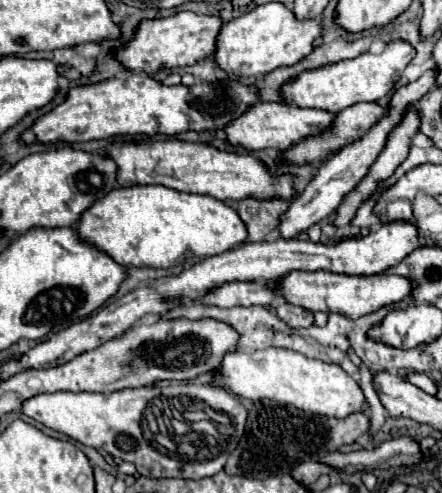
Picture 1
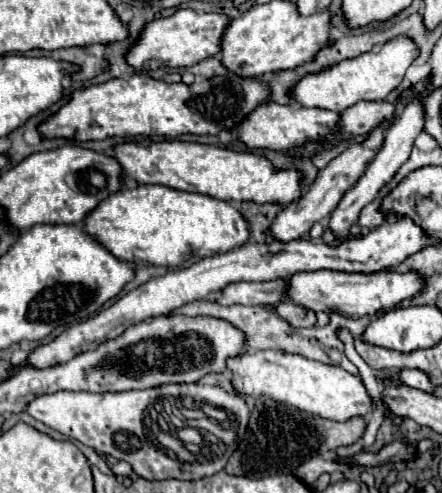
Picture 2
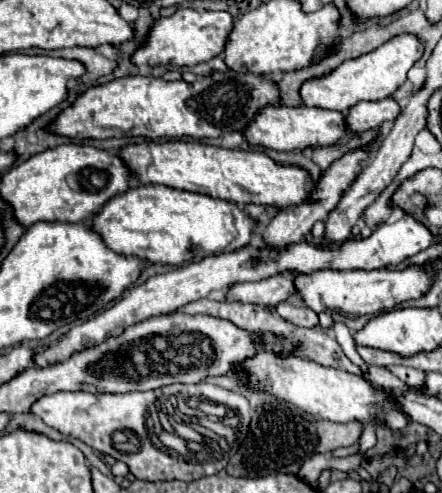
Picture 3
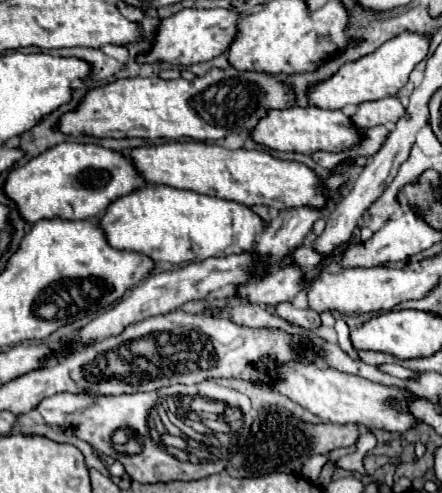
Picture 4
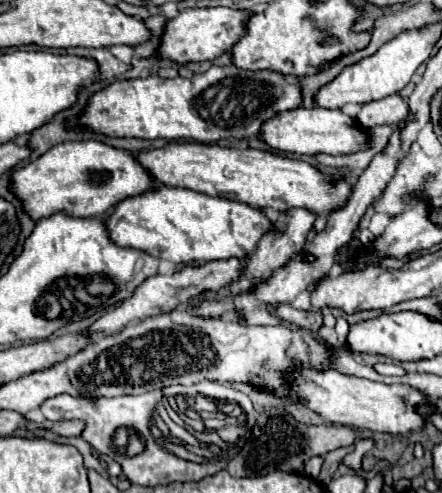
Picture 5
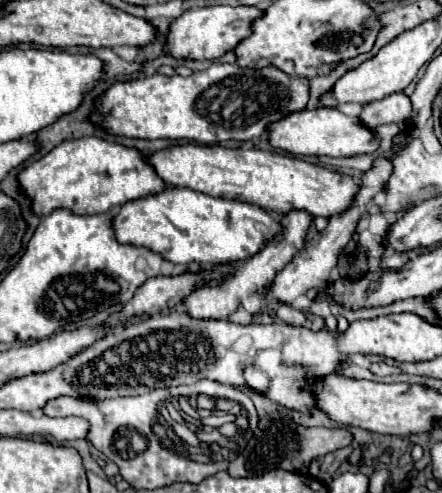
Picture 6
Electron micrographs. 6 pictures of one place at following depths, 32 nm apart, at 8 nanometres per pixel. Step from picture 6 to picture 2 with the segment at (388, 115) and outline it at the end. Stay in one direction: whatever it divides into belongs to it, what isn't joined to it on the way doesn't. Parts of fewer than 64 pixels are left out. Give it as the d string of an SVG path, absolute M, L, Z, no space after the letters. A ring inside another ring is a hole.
M358 102L350 106L340 120L340 132L346 136L368 134L384 120L392 122L396 116L394 102Z

